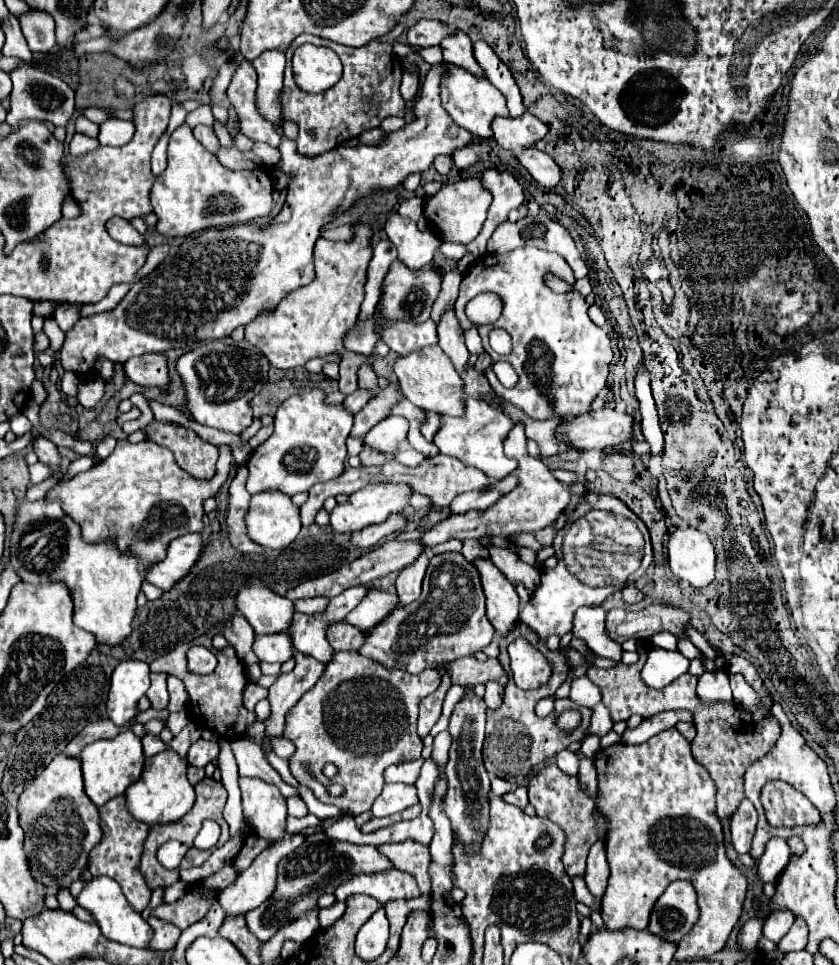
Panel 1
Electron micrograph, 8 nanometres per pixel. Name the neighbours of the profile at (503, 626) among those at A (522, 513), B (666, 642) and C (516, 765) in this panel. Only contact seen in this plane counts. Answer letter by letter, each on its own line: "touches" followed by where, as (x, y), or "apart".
A: apart
B: apart
C: touches (510, 631)

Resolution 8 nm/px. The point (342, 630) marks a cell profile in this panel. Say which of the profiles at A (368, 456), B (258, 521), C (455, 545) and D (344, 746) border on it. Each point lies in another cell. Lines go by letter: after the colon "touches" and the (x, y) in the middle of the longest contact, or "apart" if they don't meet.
A: apart
B: apart
C: apart
D: touches (346, 650)

